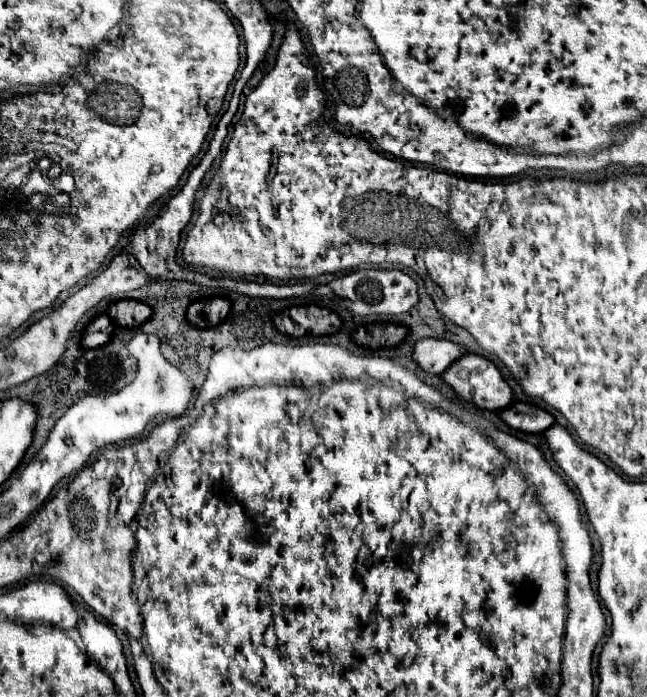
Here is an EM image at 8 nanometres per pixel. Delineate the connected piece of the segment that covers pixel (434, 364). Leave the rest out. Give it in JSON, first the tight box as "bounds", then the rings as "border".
{"bounds":[414,338,464,374],"border":[[[424,338],[414,348],[414,360],[418,366],[432,374],[444,374],[450,364],[454,364],[454,360],[460,360],[464,354],[464,346],[438,338]]]}

